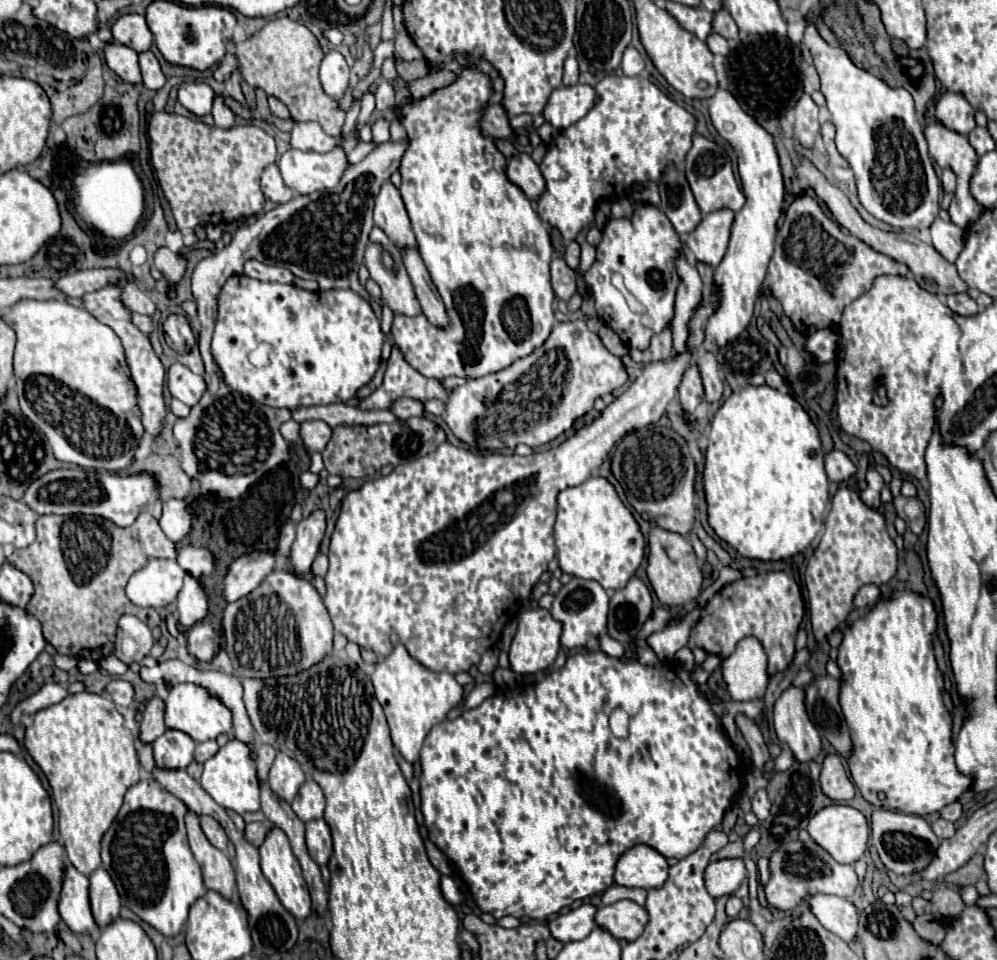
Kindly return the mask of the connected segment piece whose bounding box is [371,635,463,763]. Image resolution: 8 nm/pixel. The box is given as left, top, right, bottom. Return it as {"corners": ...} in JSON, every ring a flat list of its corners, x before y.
{"corners":[[395,635,391,637,391,643,393,651,375,663,371,681,375,687,377,701,385,711,395,749,409,763,415,763,419,759,423,739,427,737,431,727,441,723,445,715,463,699,463,687,455,681,451,673,433,673,423,667,417,659,409,655,409,651]]}

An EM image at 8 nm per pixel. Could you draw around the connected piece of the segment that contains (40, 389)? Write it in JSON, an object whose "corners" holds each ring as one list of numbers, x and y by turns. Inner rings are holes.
{"corners":[[23,299,17,301,1,319,17,333,15,347,15,381,23,415,35,423,49,439,59,461,75,463,83,469,121,471,133,459,133,449,143,437,139,411,135,411,135,391,127,383,127,365,123,363,123,347,111,327,97,321,85,309,73,307,67,301],[79,433,81,443,75,445,71,435]]}

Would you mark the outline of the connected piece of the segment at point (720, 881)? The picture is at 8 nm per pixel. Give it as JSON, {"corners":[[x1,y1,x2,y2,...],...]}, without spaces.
{"corners":[[721,859,709,863,705,869,705,887,709,895,717,899,723,895,733,895,745,877,747,869,743,859]]}

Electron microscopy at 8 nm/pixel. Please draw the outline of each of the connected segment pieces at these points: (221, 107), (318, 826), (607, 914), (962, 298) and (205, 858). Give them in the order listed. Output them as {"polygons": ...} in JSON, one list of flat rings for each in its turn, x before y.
{"polygons":[[[215,97,213,121,215,121,215,127,219,127,219,129,231,129,231,127,235,127,235,115,233,115,231,109,223,103,221,97]],[[313,819,305,823,305,839,307,839,307,849,311,859,317,865,325,865,333,853,333,843,331,843,331,831,325,819]],[[617,901,607,907,599,907,595,913,595,925,609,931,619,941,635,941,647,923,647,913,641,905,631,901]],[[959,293,959,295,949,295,949,297,947,297,947,307,949,307,953,313,961,315,961,317,973,317,973,315,979,313,979,307,977,307,975,299,973,299,971,295,963,295,963,293]],[[187,813,187,835,189,835,189,845,191,851,197,859,197,863,201,865,203,871,203,881,207,889,217,891,219,895,223,895,225,899,233,901,235,899,235,869,229,861,229,857,215,849,207,837,203,835,201,827,199,827,199,817,195,813]]]}

